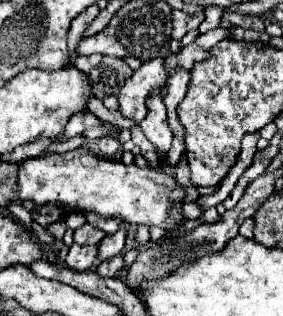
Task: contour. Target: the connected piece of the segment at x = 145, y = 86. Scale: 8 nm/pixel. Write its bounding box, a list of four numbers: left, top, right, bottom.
[119,58,169,122]

